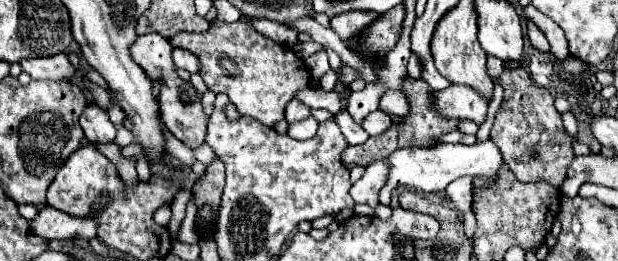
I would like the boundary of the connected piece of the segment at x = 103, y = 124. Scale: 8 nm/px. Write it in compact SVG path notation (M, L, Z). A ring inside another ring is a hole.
M87 105L81 115L81 127L89 143L113 143L115 141L115 125L109 121L107 113L97 105Z

